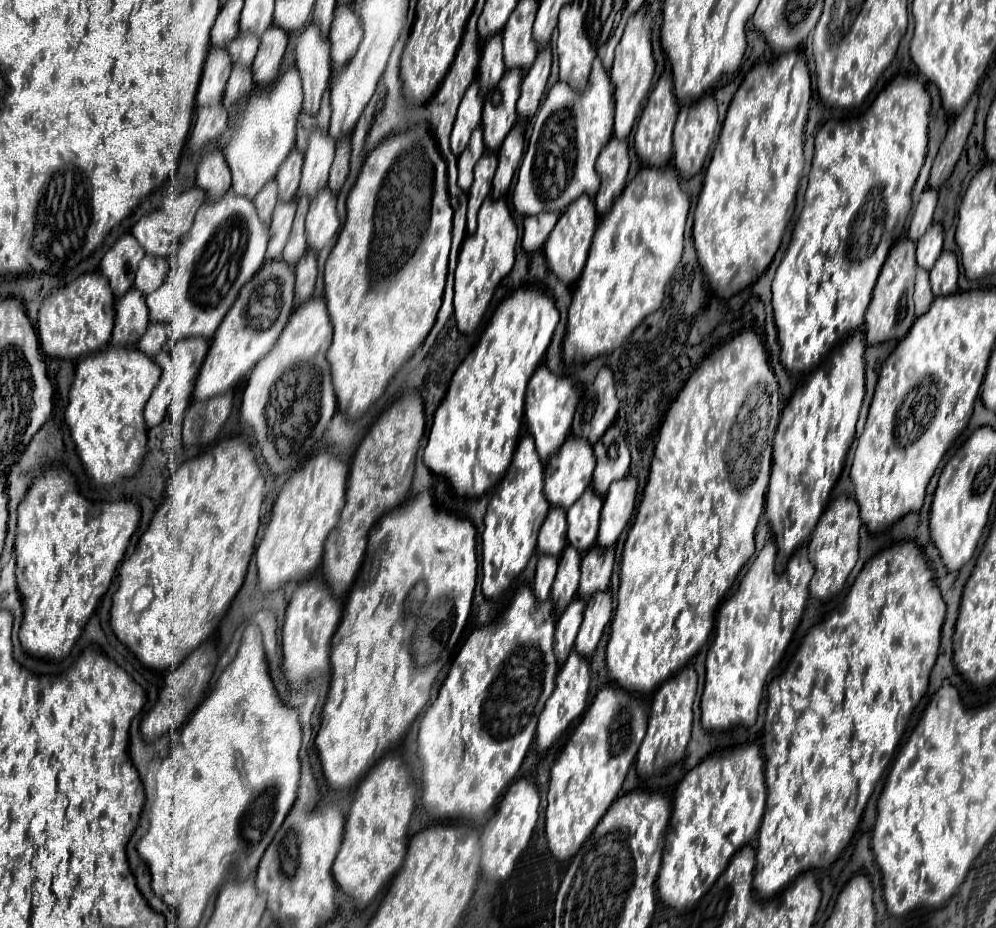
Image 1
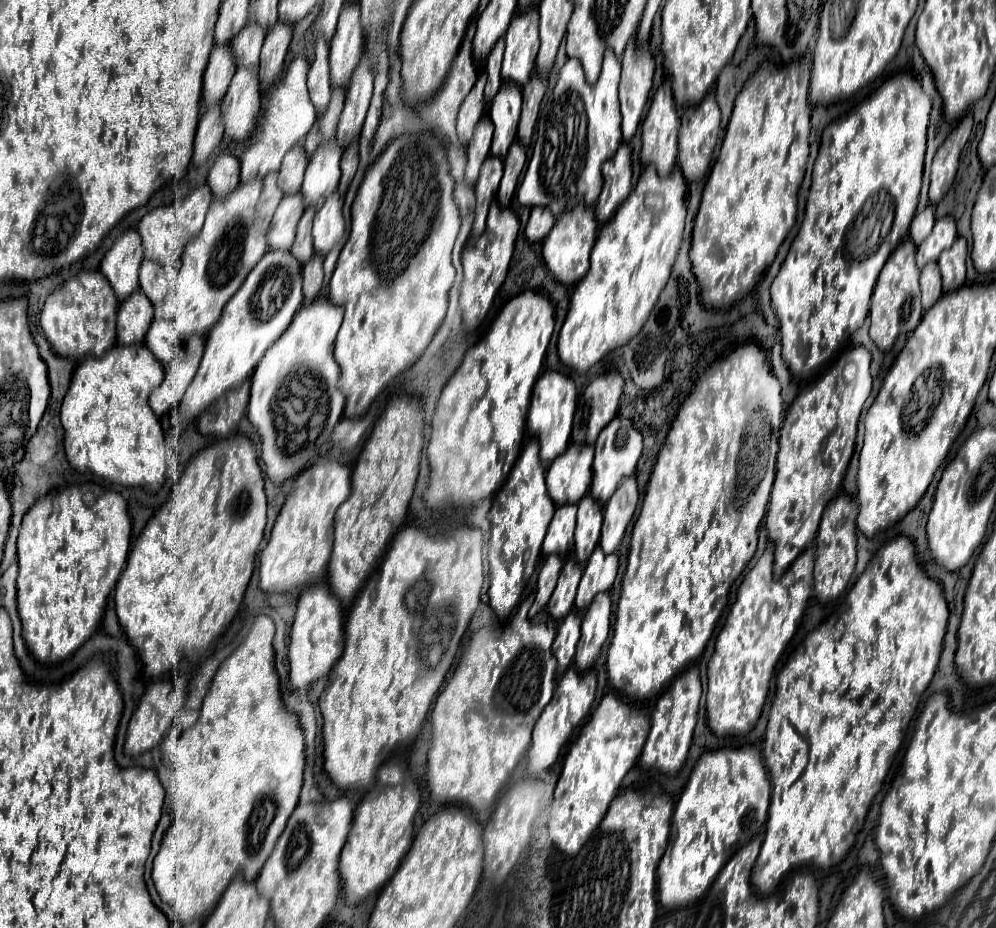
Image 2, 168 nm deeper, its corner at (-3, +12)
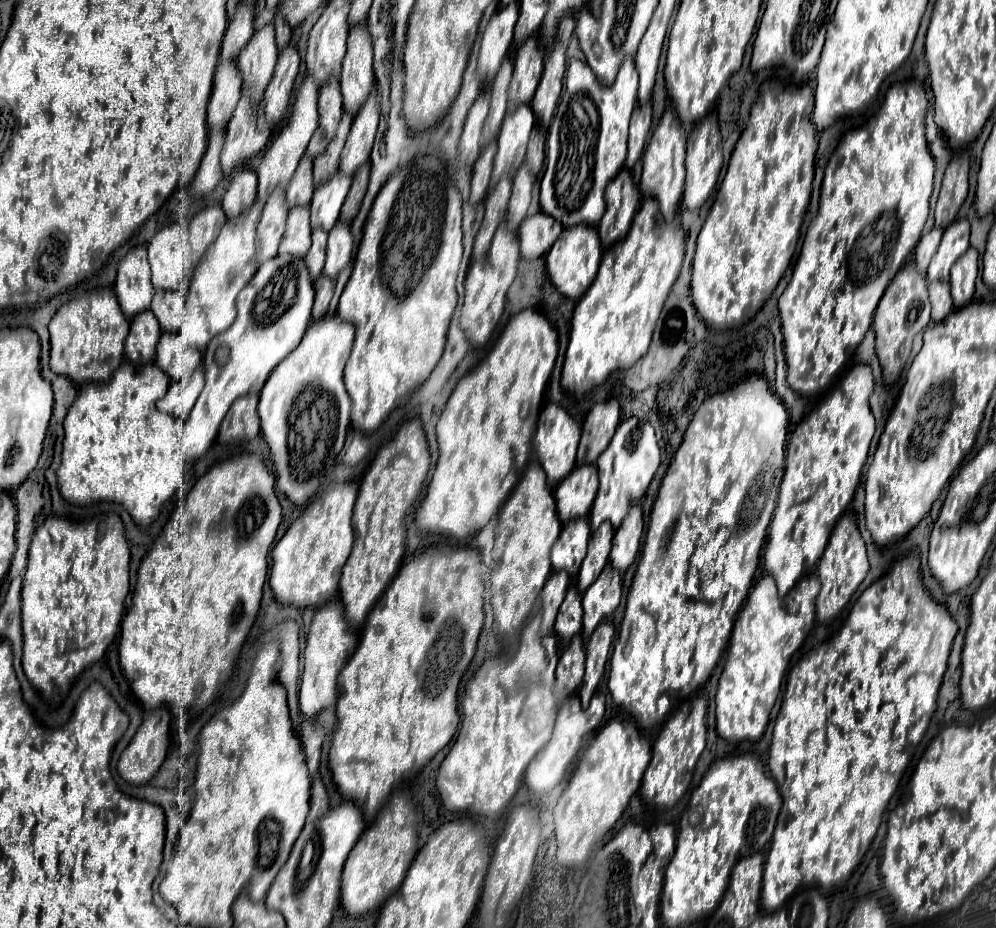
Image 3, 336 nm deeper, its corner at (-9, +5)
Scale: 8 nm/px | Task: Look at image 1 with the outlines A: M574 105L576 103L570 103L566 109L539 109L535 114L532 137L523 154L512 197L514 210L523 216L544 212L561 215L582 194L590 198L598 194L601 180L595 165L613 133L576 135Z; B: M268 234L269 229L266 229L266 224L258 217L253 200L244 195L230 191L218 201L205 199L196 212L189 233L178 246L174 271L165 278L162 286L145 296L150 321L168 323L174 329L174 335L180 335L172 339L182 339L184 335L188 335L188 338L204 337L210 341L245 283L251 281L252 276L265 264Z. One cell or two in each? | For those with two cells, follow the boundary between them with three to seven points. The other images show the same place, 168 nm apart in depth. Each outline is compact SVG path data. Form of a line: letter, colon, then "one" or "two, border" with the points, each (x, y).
A: one
B: one

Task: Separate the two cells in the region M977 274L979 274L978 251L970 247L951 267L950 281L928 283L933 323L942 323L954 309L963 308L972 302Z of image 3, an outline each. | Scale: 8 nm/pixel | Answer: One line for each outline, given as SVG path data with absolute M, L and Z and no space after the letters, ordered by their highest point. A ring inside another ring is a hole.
M970 247L951 267L950 291L954 309L963 308L972 302L977 274L979 274L978 251Z
M935 281L928 283L928 295L932 307L932 322L942 323L943 320L947 319L947 316L951 315L951 312L954 312L950 281Z

